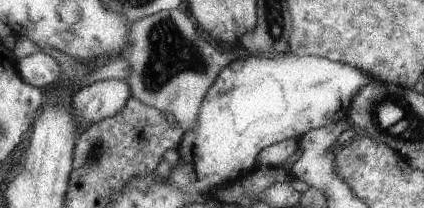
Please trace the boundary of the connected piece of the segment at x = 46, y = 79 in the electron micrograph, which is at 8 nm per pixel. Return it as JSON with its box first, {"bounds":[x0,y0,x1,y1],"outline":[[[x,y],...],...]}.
{"bounds":[16,51,61,88],"outline":[[[36,51],[32,55],[16,58],[16,69],[20,77],[28,85],[38,88],[54,87],[61,79],[60,65],[44,51]]]}

